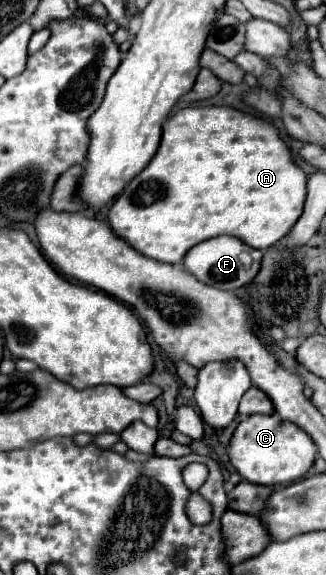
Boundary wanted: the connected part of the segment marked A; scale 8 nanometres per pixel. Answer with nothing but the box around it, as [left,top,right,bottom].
[108,106,306,264]

